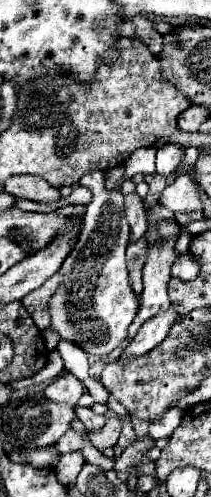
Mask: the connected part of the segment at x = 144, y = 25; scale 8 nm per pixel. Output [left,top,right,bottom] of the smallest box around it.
[131,16,163,54]

